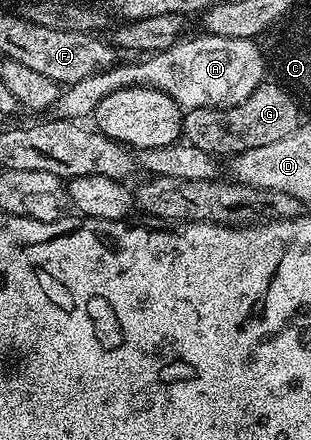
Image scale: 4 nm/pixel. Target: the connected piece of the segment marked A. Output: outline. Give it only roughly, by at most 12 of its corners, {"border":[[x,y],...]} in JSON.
{"border":[[201,33],[65,87],[80,122],[123,87],[183,109],[232,107],[260,76],[258,44]]}

